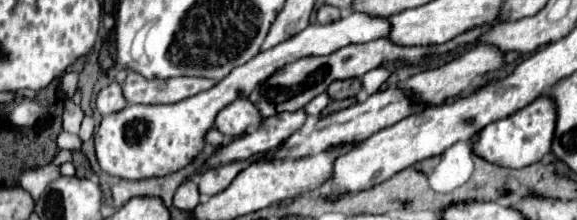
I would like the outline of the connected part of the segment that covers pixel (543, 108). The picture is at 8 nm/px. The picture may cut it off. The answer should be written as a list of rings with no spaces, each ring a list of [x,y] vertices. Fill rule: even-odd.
[[[543,94],[529,106],[517,110],[515,114],[485,126],[479,132],[477,140],[473,142],[473,152],[505,168],[525,168],[533,162],[539,162],[551,150],[555,124],[557,124],[557,104],[549,100],[549,94]]]

